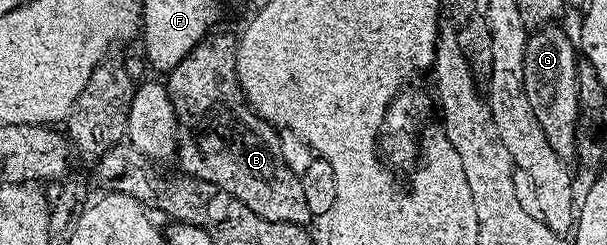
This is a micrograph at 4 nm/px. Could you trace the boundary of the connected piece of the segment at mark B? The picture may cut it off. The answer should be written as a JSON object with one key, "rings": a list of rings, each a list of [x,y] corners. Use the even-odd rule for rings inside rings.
{"rings":[[[214,34],[198,42],[165,78],[169,100],[172,101],[180,127],[186,133],[188,130],[189,133],[195,134],[195,142],[184,141],[178,147],[177,161],[183,165],[182,173],[211,181],[221,190],[243,201],[246,207],[265,220],[307,226],[313,216],[309,212],[309,204],[305,204],[300,175],[294,174],[283,159],[279,143],[280,131],[248,106],[247,99],[239,88],[239,82],[235,79],[236,39],[227,34]]]}

